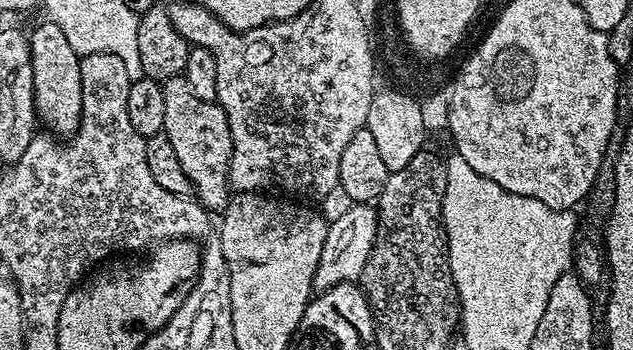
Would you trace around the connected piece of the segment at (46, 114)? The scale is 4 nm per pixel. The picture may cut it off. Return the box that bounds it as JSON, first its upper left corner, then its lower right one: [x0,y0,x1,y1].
[28,22,83,138]

